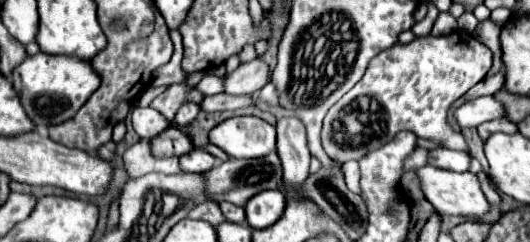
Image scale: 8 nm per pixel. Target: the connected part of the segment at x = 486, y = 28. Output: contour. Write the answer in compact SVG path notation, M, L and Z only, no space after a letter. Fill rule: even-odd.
M490 17L486 19L486 21L482 21L480 25L478 25L478 29L476 29L476 37L484 43L484 45L488 45L490 49L492 49L492 53L494 53L494 65L492 65L492 69L490 69L490 73L488 75L494 75L494 73L498 73L500 69L502 69L502 49L500 49L500 31L502 31L502 25L498 25L496 21L492 21Z

